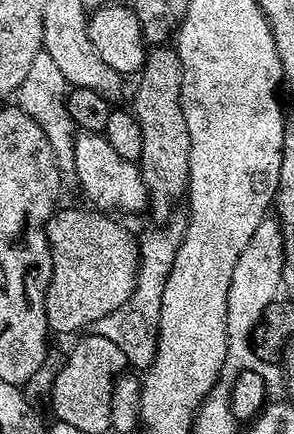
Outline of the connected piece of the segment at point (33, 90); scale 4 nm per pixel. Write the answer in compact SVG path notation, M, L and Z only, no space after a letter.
M43 51L34 59L34 64L30 67L26 79L22 79L18 90L19 109L26 115L30 115L30 119L34 119L34 123L38 123L38 127L42 127L42 131L46 131L46 139L50 143L50 151L54 151L56 166L64 175L72 175L76 171L74 143L78 126L70 119L69 92L70 86L66 75L62 75L62 71L58 71L54 59L50 59L50 55Z

